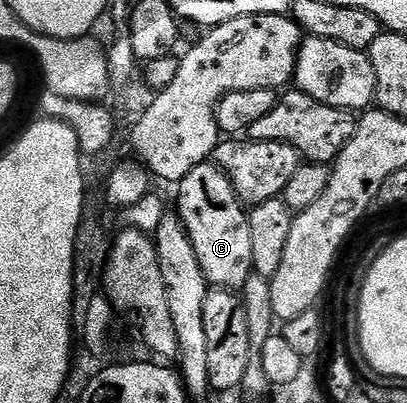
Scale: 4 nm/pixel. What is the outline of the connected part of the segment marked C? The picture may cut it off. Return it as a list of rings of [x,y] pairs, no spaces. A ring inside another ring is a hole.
[[[208,159],[177,182],[177,189],[177,212],[189,235],[189,243],[193,243],[193,251],[197,251],[208,286],[242,290],[253,272],[253,239],[249,235],[249,213],[239,200],[235,184],[220,165]]]

